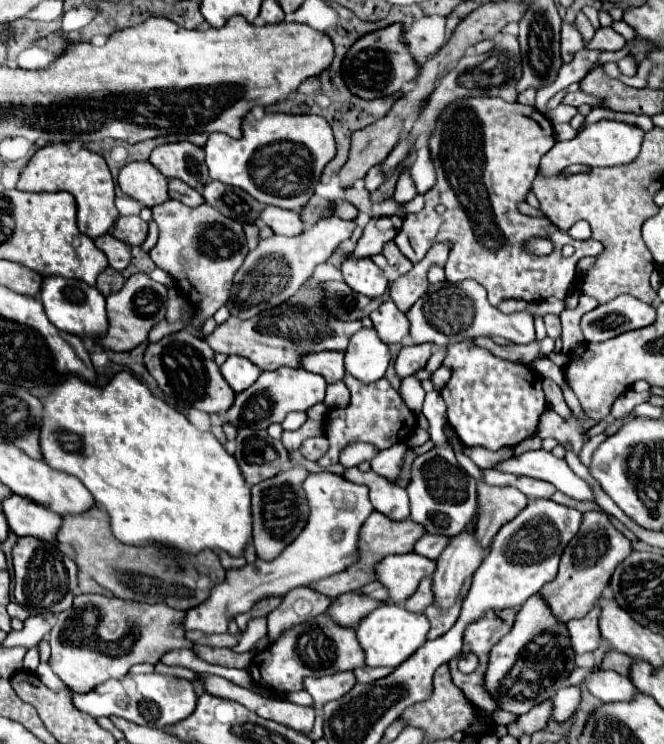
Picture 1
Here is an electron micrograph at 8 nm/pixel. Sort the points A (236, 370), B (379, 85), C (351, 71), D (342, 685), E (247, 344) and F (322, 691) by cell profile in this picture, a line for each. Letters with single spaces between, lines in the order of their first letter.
A
B C
D F
E

